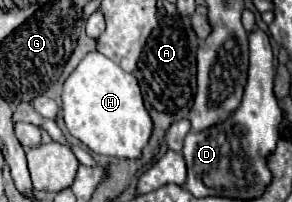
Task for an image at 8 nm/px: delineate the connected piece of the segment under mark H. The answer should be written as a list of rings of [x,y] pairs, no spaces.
[[[96,50],[88,52],[80,60],[76,70],[68,76],[64,84],[64,92],[62,92],[62,116],[64,116],[68,132],[74,138],[86,144],[92,152],[112,156],[112,158],[140,158],[142,148],[148,144],[150,134],[152,134],[152,118],[144,108],[138,80],[132,74],[124,72],[116,62],[112,62],[110,58],[102,56]]]

